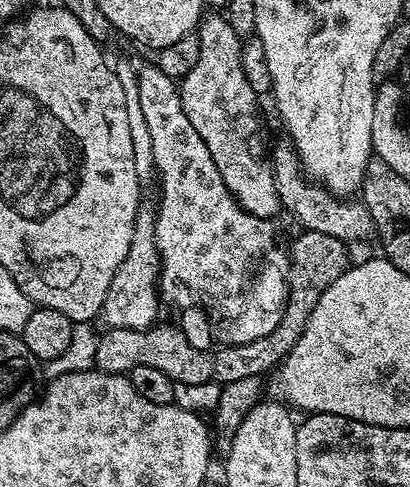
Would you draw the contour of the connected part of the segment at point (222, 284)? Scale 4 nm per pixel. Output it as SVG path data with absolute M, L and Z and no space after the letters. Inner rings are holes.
M154 63L138 65L136 75L137 93L140 98L142 117L145 118L146 129L149 130L150 141L152 142L154 171L159 180L159 208L155 212L155 241L159 251L159 298L164 305L174 308L176 304L195 304L195 300L207 300L211 308L215 304L223 304L227 308L227 316L235 316L231 324L227 324L227 332L231 332L231 340L238 344L253 342L254 339L264 338L265 335L272 333L276 329L278 322L281 321L283 308L286 306L287 288L288 288L288 249L279 248L279 240L275 237L274 223L271 220L262 220L253 214L249 214L236 202L233 194L221 182L221 174L217 174L217 166L213 163L213 154L209 154L209 146L201 142L201 134L193 130L193 122L185 115L185 110L181 106L179 97L179 84L174 79L167 77L161 69Z

